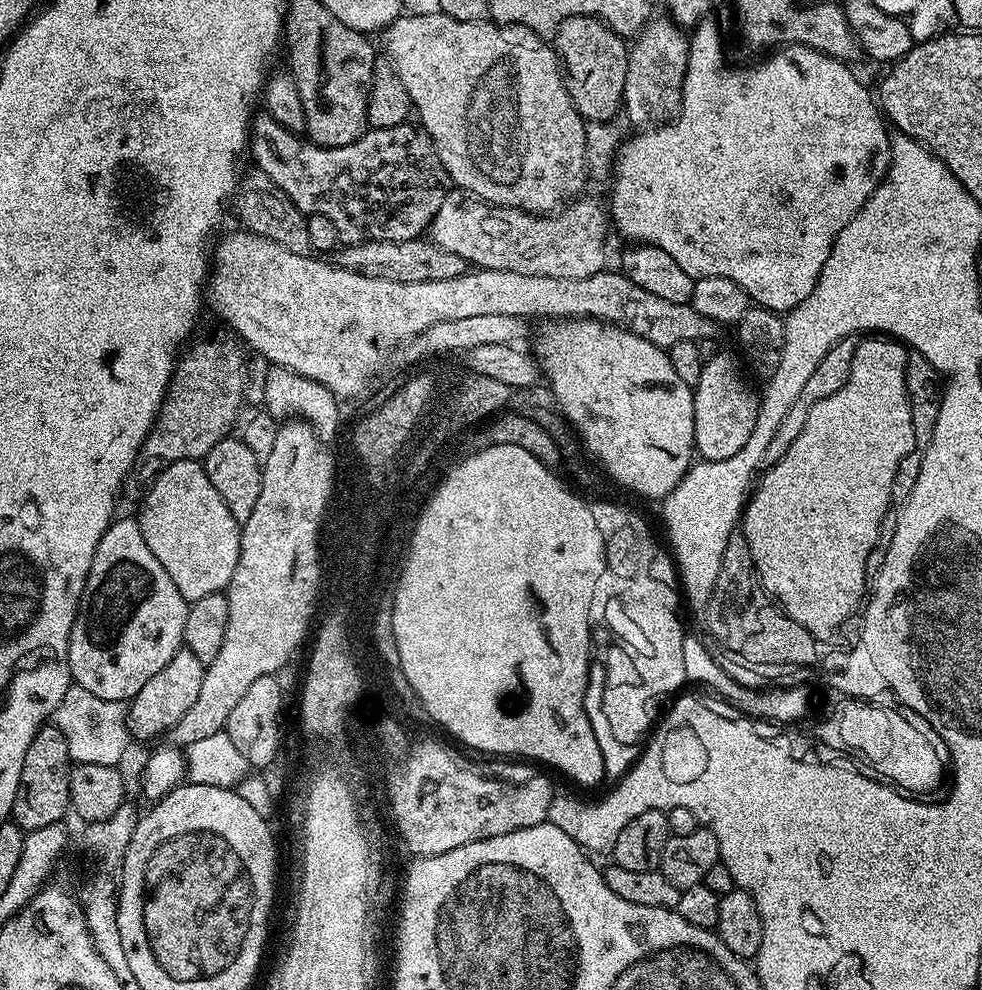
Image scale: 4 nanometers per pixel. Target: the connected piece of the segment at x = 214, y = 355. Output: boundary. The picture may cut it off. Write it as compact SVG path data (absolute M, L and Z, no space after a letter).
M223 330L209 340L200 340L188 353L181 355L172 370L172 380L168 392L152 424L152 432L144 440L138 457L138 472L147 478L155 477L166 466L179 460L203 461L206 454L218 441L233 431L232 423L240 416L244 404L244 391L248 388L248 360L244 357L246 348L231 331Z

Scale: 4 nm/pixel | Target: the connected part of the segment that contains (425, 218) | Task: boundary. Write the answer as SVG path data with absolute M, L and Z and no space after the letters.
M260 115L250 125L250 156L252 152L255 167L282 189L299 212L330 218L330 222L338 226L338 234L345 245L371 240L415 240L429 231L438 206L442 206L450 190L450 181L423 128L412 122L374 128L358 138L358 142L350 142L350 146L320 148L303 135L286 130L272 116Z

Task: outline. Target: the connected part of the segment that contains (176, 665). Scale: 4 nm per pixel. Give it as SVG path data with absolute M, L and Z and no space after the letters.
M181 650L138 690L135 698L128 703L128 733L133 741L156 740L160 735L171 733L172 728L194 706L198 694L202 691L202 678L204 677L205 665L194 658L187 650Z

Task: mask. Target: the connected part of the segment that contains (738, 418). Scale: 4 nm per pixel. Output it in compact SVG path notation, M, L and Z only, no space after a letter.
M722 350L705 361L700 380L693 387L695 451L703 460L725 461L730 458L742 450L757 424L759 397L744 380L743 367L733 356Z

